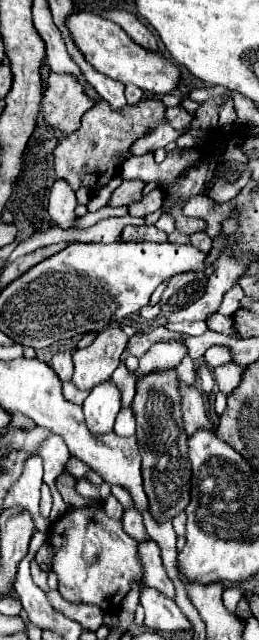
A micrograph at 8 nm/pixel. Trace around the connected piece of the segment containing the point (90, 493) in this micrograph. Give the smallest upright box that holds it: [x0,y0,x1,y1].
[76,477,110,501]

